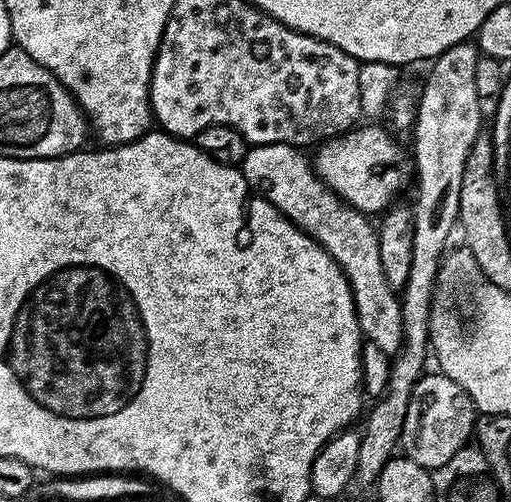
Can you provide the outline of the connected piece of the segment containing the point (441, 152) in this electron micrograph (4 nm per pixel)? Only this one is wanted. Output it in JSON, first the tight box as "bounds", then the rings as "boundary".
{"bounds":[356,41,483,486],"boundary":[[[461,41],[455,47],[448,48],[437,58],[434,58],[431,71],[423,87],[421,97],[418,96],[414,114],[414,126],[411,130],[413,136],[413,153],[417,167],[417,199],[413,203],[413,237],[411,270],[407,283],[401,290],[401,318],[403,319],[404,339],[401,349],[390,362],[390,374],[384,394],[373,403],[371,411],[365,421],[365,429],[361,433],[359,457],[356,459],[356,484],[372,486],[383,467],[393,456],[401,440],[403,419],[406,418],[407,403],[410,402],[410,392],[415,383],[424,374],[425,359],[429,356],[429,325],[430,311],[433,303],[433,290],[436,288],[437,273],[443,259],[443,247],[449,239],[453,229],[456,230],[460,217],[459,195],[462,193],[463,168],[466,166],[467,155],[474,146],[475,139],[482,134],[483,109],[481,101],[483,95],[478,91],[475,72],[481,58],[480,50],[474,42]]]}

